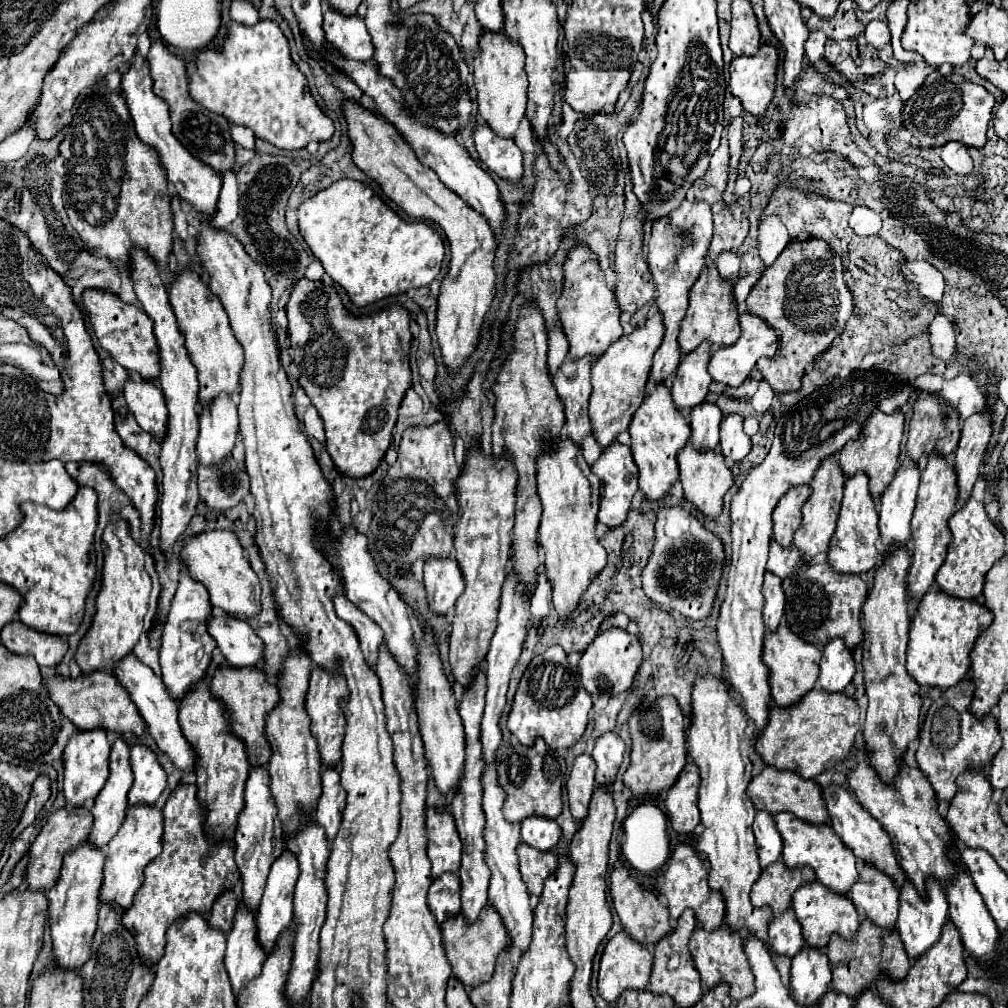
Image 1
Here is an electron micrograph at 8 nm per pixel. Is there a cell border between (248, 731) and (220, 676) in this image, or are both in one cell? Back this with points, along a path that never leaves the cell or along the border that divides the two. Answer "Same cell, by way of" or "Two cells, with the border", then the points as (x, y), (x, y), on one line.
Same cell, by way of (248, 729), (221, 692)

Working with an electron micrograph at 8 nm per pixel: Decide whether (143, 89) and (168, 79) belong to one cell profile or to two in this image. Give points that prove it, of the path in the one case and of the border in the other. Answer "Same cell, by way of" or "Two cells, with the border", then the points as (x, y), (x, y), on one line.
Two cells, with the border (145, 57), (151, 79), (153, 80), (153, 91), (157, 97), (166, 101), (169, 106), (173, 135), (194, 155)

